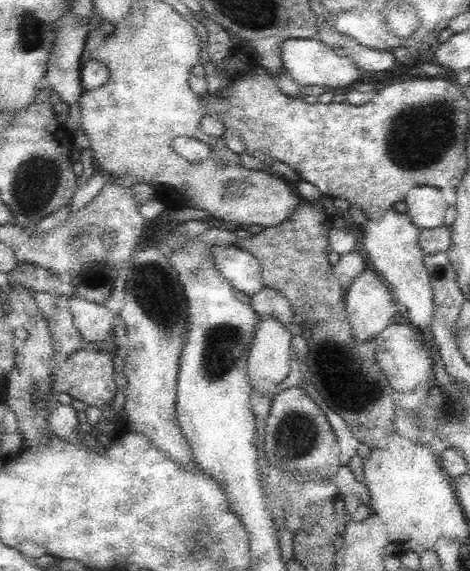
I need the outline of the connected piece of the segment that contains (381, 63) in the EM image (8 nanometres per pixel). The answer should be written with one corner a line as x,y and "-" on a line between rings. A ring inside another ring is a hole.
322,28
318,32
318,38
332,48
342,48
348,56
352,56
352,60
368,72
382,72
382,70
390,70
396,68
396,56
390,50
374,50
368,46
362,46
360,42
356,42
354,38
346,38
346,34
332,30
332,28

